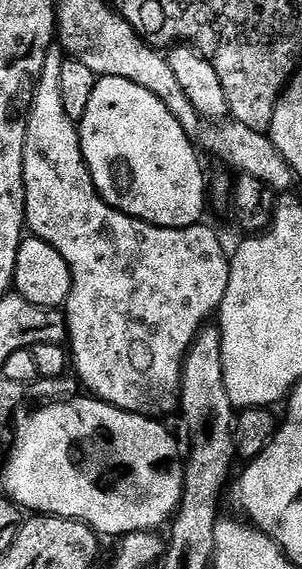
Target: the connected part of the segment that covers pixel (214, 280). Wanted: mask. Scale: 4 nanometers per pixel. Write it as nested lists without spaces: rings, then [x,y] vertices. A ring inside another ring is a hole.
[[[54,48],[49,51],[45,67],[41,73],[41,81],[37,84],[37,90],[33,94],[33,107],[29,109],[27,120],[27,140],[23,148],[23,180],[25,181],[25,224],[28,233],[34,238],[43,240],[67,260],[67,268],[71,272],[71,292],[69,299],[65,301],[63,313],[65,323],[69,329],[67,349],[71,355],[71,366],[79,379],[80,385],[85,386],[90,395],[101,399],[102,402],[111,404],[120,410],[126,410],[132,414],[142,414],[148,418],[158,420],[168,419],[168,414],[176,415],[181,404],[181,371],[185,369],[185,355],[189,353],[191,344],[197,338],[201,327],[210,321],[209,318],[220,311],[223,304],[223,296],[227,296],[227,280],[229,279],[230,255],[225,254],[225,246],[221,238],[206,224],[188,226],[187,228],[163,228],[152,226],[138,218],[127,216],[115,208],[111,208],[97,195],[95,184],[91,180],[91,172],[85,163],[83,148],[81,147],[81,131],[78,123],[67,116],[63,109],[63,96],[59,96],[59,68],[63,61],[60,49]]]

